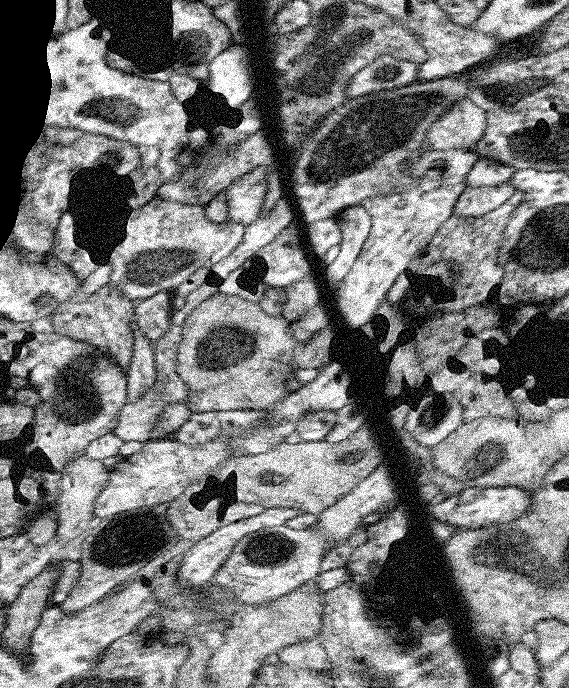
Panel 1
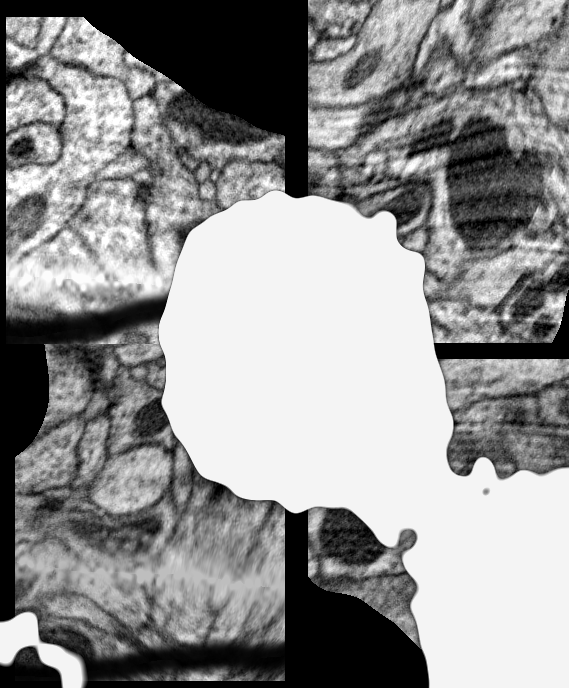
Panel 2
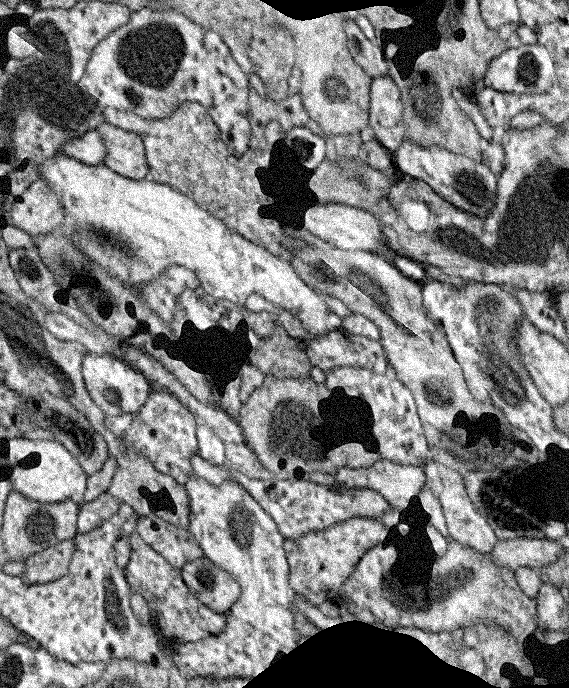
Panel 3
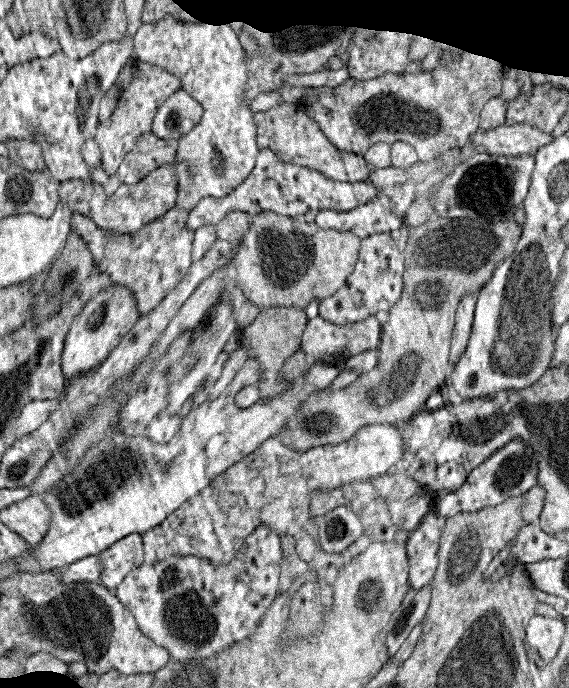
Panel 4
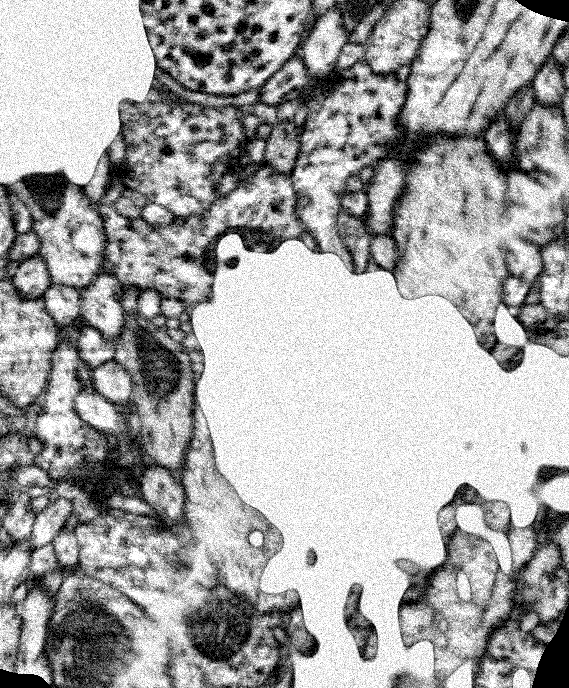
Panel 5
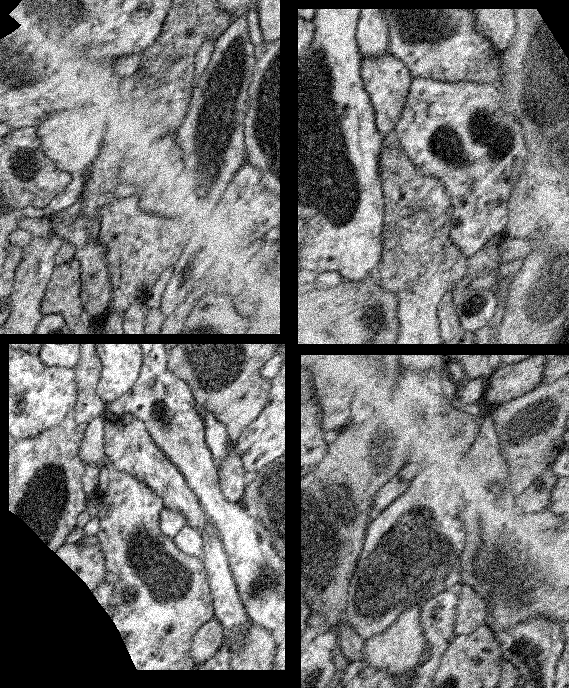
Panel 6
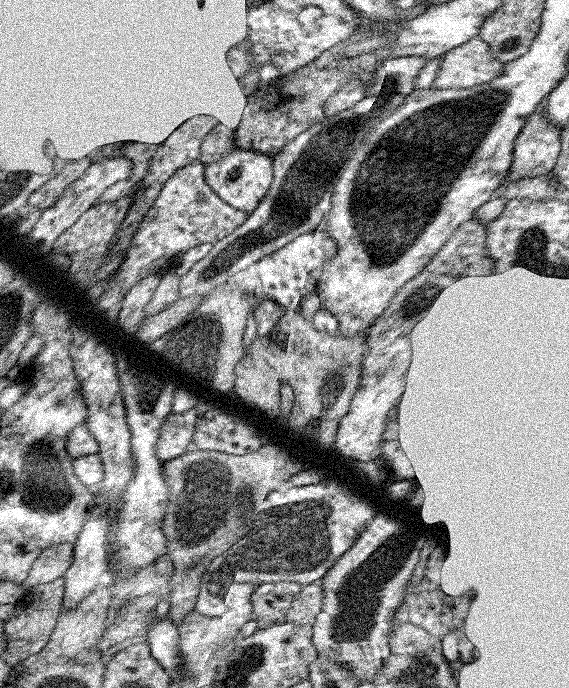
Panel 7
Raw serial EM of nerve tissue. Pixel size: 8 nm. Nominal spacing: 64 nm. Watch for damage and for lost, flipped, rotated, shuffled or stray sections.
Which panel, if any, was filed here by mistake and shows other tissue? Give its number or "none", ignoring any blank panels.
5

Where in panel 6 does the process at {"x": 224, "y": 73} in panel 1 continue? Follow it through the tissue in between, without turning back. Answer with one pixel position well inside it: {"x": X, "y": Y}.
{"x": 73, "y": 138}

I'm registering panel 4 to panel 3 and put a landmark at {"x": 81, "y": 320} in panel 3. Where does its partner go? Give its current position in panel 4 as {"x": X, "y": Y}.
{"x": 58, "y": 419}

